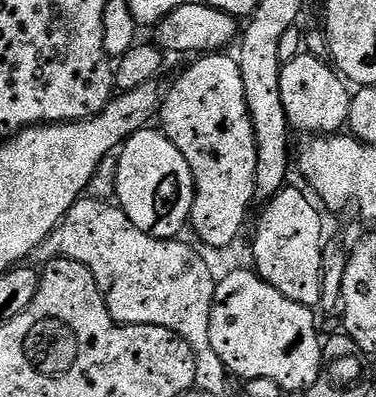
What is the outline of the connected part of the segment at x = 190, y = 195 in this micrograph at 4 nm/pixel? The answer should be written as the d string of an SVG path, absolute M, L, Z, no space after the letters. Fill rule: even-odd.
M151 130L133 133L122 144L118 152L115 199L117 206L127 214L129 221L133 221L133 225L137 225L137 229L141 229L141 233L149 233L158 239L179 239L191 221L195 200L193 173L181 149L177 149L162 130Z

